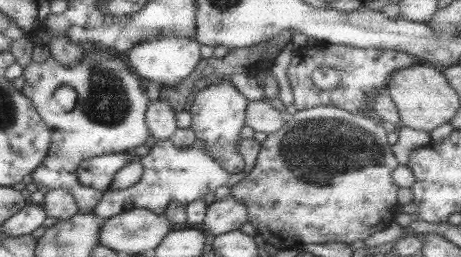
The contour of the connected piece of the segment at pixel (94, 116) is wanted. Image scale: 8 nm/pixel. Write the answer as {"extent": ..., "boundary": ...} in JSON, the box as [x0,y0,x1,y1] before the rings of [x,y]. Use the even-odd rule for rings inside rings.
{"extent":[20,48,149,214],"boundary":[[[84,48],[83,55],[82,60],[78,60],[72,66],[60,65],[52,57],[38,63],[30,62],[23,68],[24,85],[20,91],[24,97],[30,100],[30,104],[35,108],[46,127],[51,129],[50,145],[46,151],[46,157],[40,161],[40,165],[32,173],[29,173],[32,177],[32,183],[43,196],[52,189],[68,191],[77,205],[78,214],[91,213],[96,205],[96,191],[82,189],[82,185],[78,184],[76,177],[78,164],[90,157],[128,152],[134,147],[143,145],[149,135],[145,124],[145,111],[149,101],[144,93],[140,78],[132,72],[124,58],[91,48]],[[58,87],[72,87],[76,92],[76,107],[64,115],[52,115],[48,111],[48,99],[50,99],[52,91]]]}

